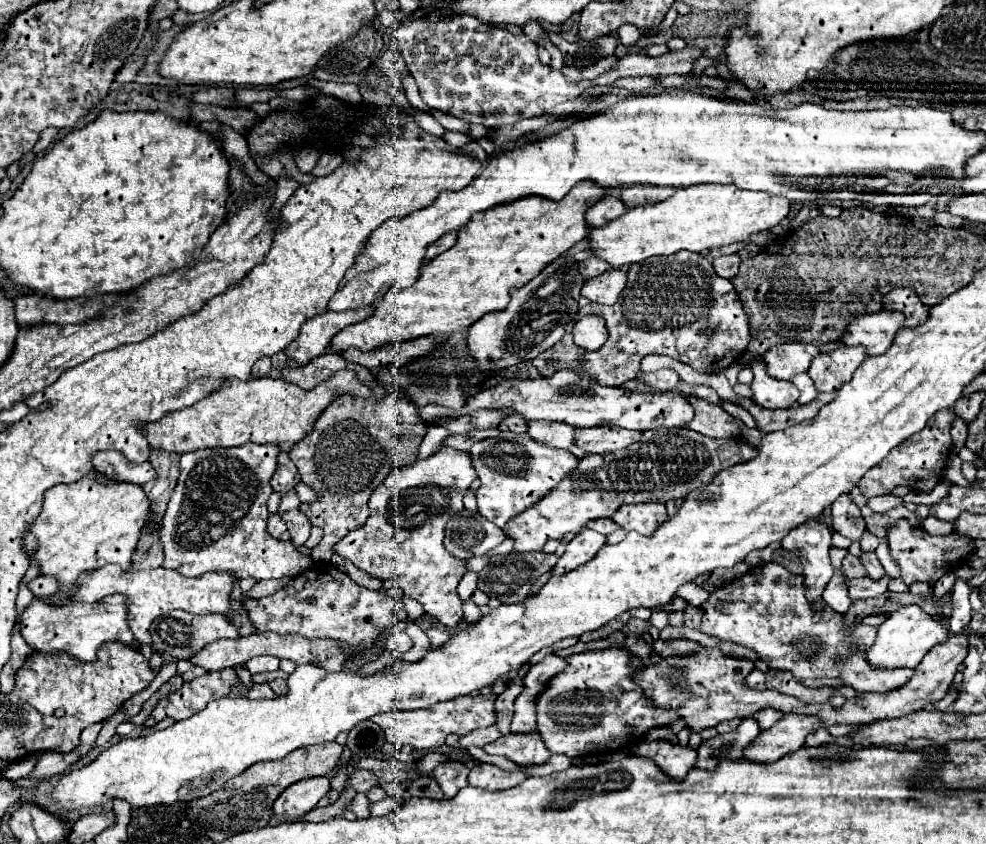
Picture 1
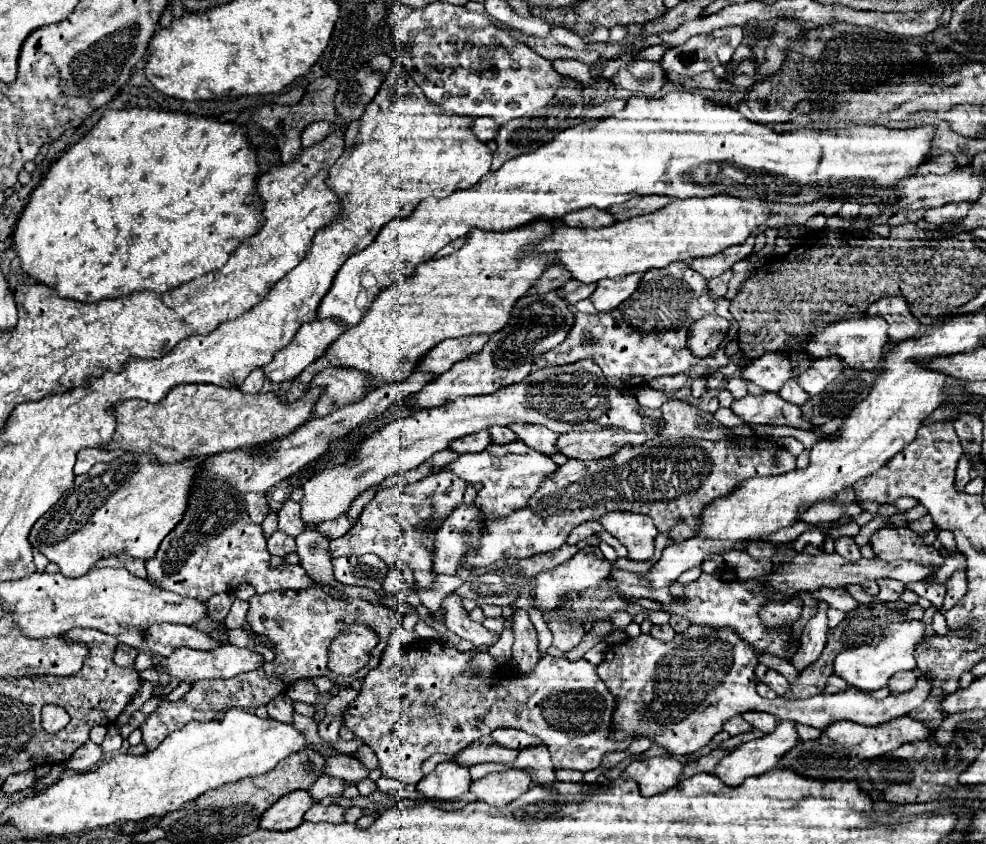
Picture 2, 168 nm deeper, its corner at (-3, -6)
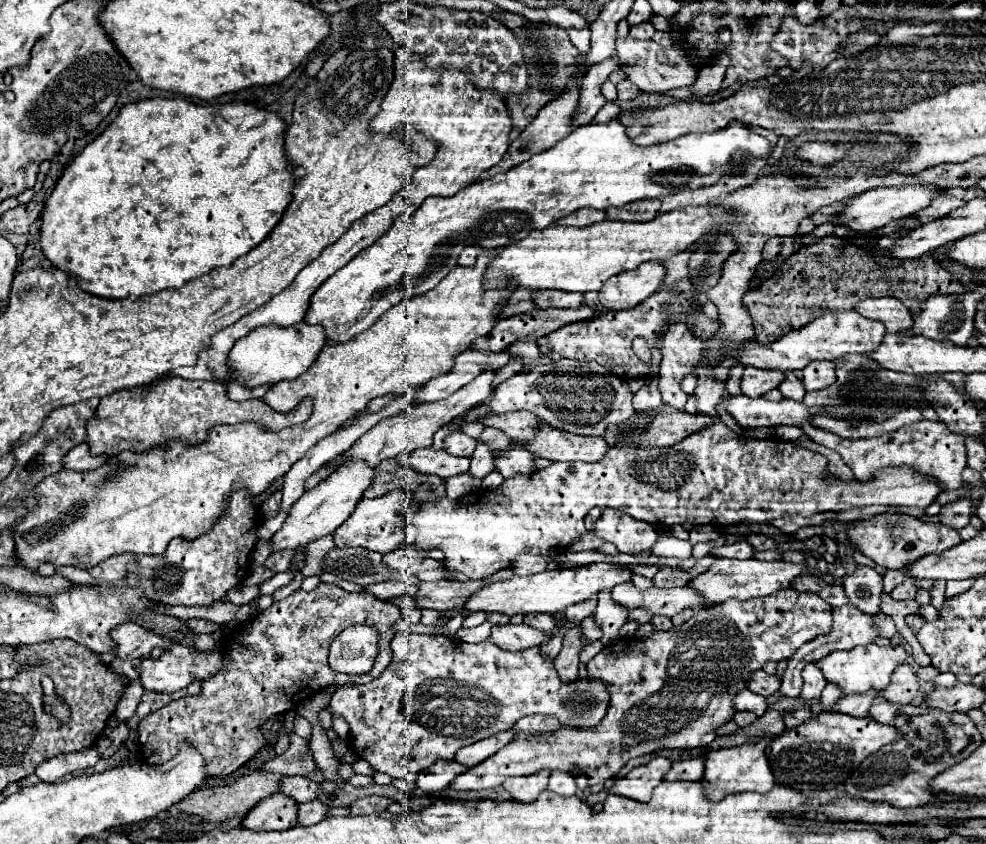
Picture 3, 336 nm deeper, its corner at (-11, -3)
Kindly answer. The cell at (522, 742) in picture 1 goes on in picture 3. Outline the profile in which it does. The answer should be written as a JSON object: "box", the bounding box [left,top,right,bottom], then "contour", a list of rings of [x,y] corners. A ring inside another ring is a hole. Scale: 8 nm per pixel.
{"box":[454,731,514,767],"contour":[[[508,731],[508,733],[498,733],[498,735],[492,735],[492,737],[488,737],[488,739],[476,741],[476,743],[472,743],[472,745],[468,745],[468,747],[462,747],[462,749],[456,753],[454,761],[462,763],[462,765],[466,765],[466,767],[474,767],[474,765],[478,765],[480,761],[488,759],[490,755],[494,755],[496,751],[500,751],[500,749],[512,739],[512,735],[514,735],[512,731]]]}

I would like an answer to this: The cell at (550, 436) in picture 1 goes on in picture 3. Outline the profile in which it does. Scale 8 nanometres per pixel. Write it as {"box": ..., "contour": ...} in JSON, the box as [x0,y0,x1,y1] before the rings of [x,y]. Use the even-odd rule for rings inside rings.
{"box":[480,411,538,441],"contour":[[[514,411],[514,413],[486,413],[480,417],[480,423],[486,427],[496,427],[512,439],[530,441],[536,435],[538,419],[528,411]]]}

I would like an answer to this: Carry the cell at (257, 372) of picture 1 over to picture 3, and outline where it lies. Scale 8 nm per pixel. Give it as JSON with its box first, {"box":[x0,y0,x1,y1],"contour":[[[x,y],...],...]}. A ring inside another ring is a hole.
{"box":[226,381,270,401],"contour":[[[232,381],[226,387],[226,395],[228,395],[228,399],[234,399],[234,401],[246,401],[246,399],[260,399],[262,393],[266,393],[268,389],[270,389],[270,385],[246,387],[246,385],[238,385],[238,381]]]}

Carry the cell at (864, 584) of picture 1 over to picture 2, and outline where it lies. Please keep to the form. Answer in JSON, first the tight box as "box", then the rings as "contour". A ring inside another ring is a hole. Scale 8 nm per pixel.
{"box":[812,588,860,614],"contour":[[[818,588],[816,592],[812,592],[812,596],[828,602],[832,608],[836,608],[840,612],[846,612],[846,614],[860,606],[846,588]]]}

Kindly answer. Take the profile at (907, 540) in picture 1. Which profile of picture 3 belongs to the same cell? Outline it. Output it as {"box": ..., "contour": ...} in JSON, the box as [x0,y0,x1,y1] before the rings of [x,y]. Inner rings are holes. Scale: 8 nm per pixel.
{"box":[846,513,962,569],"contour":[[[882,513],[882,515],[870,517],[870,519],[852,521],[846,527],[846,535],[860,553],[864,553],[866,557],[870,557],[872,561],[876,561],[878,565],[882,565],[886,569],[902,569],[902,567],[918,561],[920,557],[928,555],[928,551],[942,553],[944,549],[950,549],[962,541],[958,531],[944,523],[928,525],[928,521],[920,521],[914,515],[898,515],[898,513]]]}

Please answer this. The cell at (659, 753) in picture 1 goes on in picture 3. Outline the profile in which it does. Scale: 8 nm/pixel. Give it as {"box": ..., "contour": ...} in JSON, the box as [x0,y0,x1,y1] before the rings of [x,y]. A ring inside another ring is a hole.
{"box":[610,757,672,801],"contour":[[[654,757],[646,765],[634,767],[626,777],[618,779],[612,787],[610,793],[622,795],[622,797],[632,797],[634,801],[650,801],[652,789],[662,783],[664,773],[672,767],[672,761],[666,757]]]}

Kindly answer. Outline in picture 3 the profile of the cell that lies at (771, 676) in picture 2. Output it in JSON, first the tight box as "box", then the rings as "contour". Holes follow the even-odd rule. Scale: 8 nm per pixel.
{"box":[744,669,780,697],"contour":[[[762,669],[754,671],[748,675],[748,679],[744,681],[744,685],[748,685],[748,691],[762,695],[762,697],[770,697],[780,689],[780,681],[776,675],[768,675]]]}

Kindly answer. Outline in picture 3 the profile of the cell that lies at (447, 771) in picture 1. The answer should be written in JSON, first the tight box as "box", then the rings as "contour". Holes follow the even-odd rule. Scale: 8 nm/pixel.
{"box":[416,761,464,793],"contour":[[[436,761],[428,769],[420,771],[416,777],[416,787],[424,793],[434,793],[446,789],[460,773],[464,773],[464,765],[456,761]]]}

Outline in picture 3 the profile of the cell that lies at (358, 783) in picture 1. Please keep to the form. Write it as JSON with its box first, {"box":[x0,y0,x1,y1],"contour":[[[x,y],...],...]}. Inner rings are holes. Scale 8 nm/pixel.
{"box":[280,777,320,803],"contour":[[[282,777],[280,779],[280,793],[292,797],[298,803],[306,803],[316,799],[316,793],[320,793],[320,783],[314,783],[306,777]]]}

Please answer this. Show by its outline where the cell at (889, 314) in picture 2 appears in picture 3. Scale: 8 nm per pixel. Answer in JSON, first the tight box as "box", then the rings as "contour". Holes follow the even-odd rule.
{"box":[854,297,912,333],"contour":[[[894,297],[864,299],[854,307],[854,311],[858,311],[866,319],[882,321],[888,333],[906,333],[912,329],[910,311],[904,307],[902,301]]]}

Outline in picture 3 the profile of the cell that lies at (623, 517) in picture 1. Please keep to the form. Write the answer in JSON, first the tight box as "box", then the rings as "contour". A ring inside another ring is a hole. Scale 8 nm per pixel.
{"box":[594,509,658,555],"contour":[[[604,509],[602,517],[594,525],[594,533],[604,541],[614,543],[620,553],[630,555],[652,549],[658,539],[654,525],[636,521],[618,509]]]}

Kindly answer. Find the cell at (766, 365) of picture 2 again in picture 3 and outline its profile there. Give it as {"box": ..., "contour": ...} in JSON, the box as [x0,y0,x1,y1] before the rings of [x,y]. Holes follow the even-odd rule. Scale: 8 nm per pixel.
{"box":[740,367,784,397],"contour":[[[744,367],[744,375],[740,379],[742,395],[746,397],[762,397],[766,391],[776,389],[778,383],[784,379],[784,373],[772,373],[764,369]]]}

